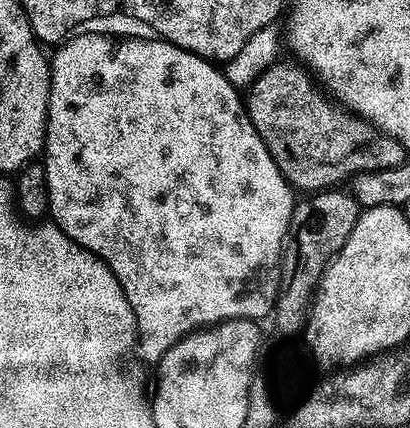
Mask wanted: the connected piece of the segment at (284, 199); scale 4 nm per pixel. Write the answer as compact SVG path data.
M82 34L67 38L50 59L50 100L44 148L46 188L50 202L48 215L54 226L59 227L72 241L76 241L76 245L100 257L116 281L120 281L120 289L124 289L124 297L128 297L128 305L132 305L138 326L137 358L143 364L157 365L164 353L168 353L168 349L194 332L230 320L262 321L265 315L267 318L273 312L278 302L282 281L282 252L286 237L290 234L290 218L294 212L296 195L280 173L276 161L272 161L272 153L268 153L264 141L260 141L256 129L250 124L239 88L230 84L225 74L210 60L201 59L157 37L122 39L119 43L113 43L102 35Z

